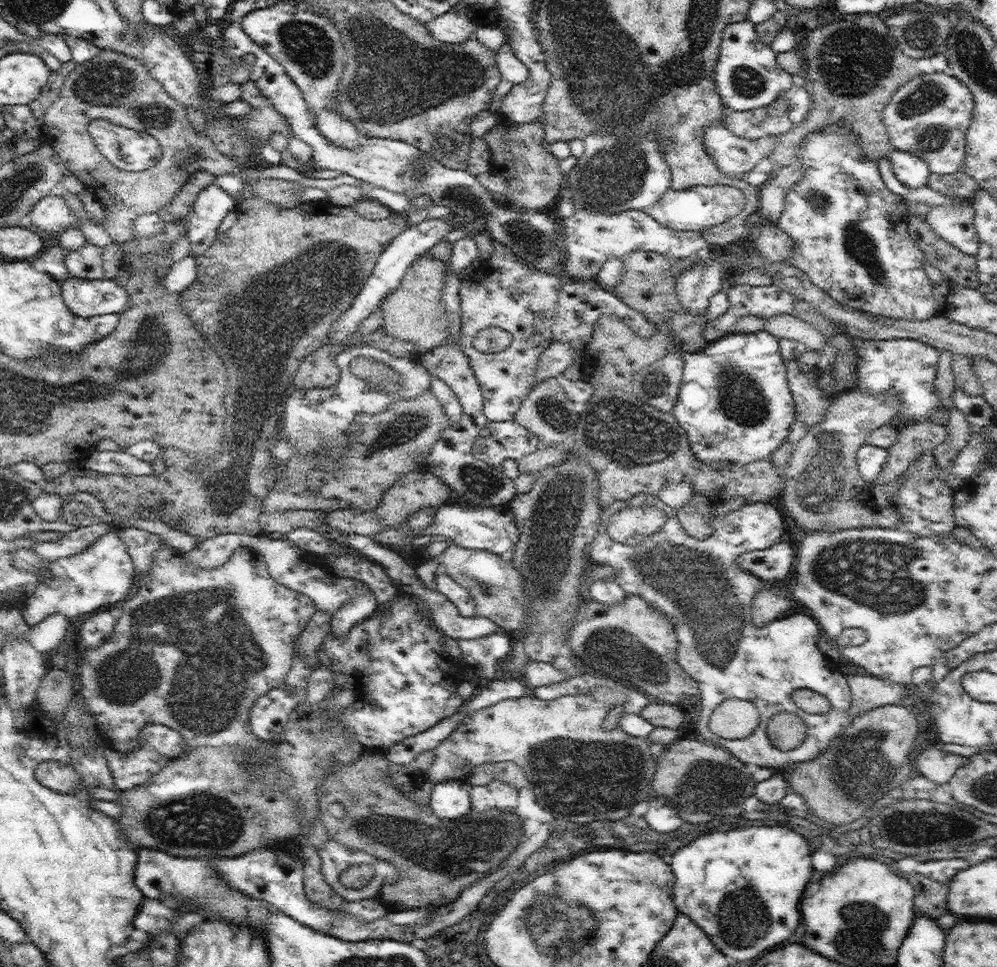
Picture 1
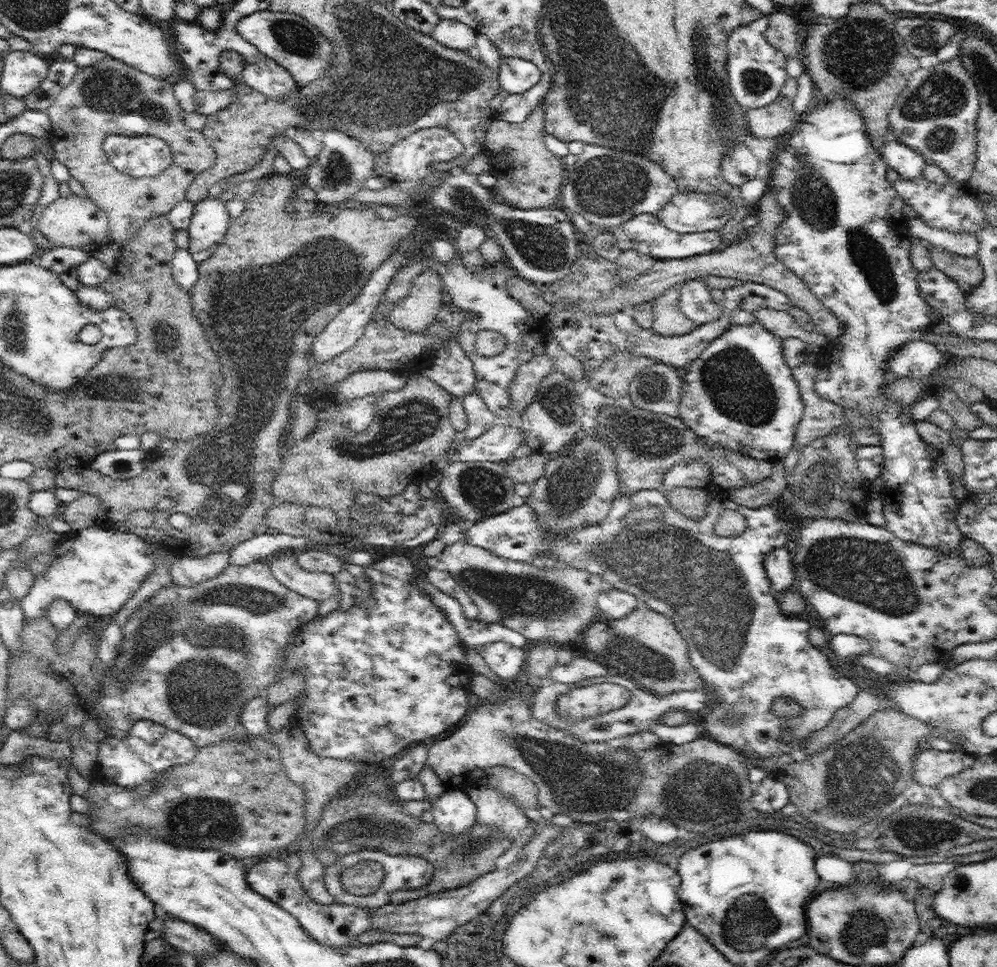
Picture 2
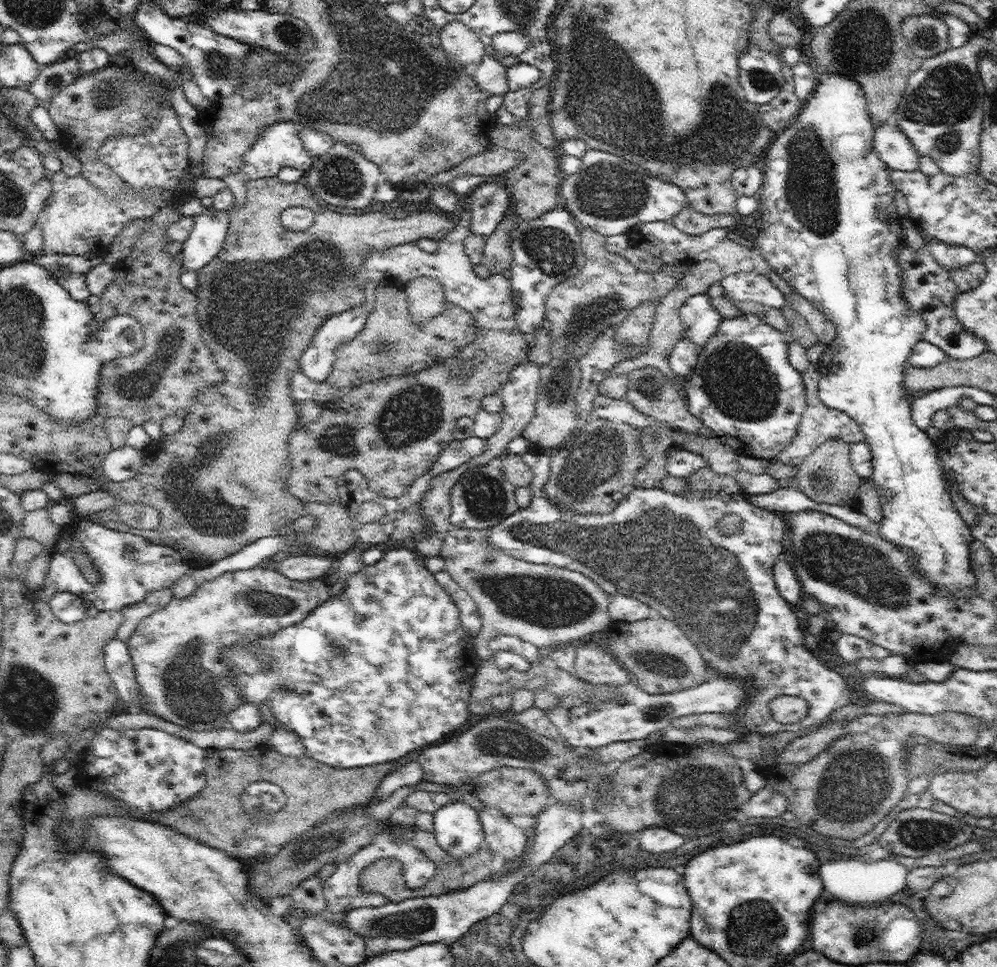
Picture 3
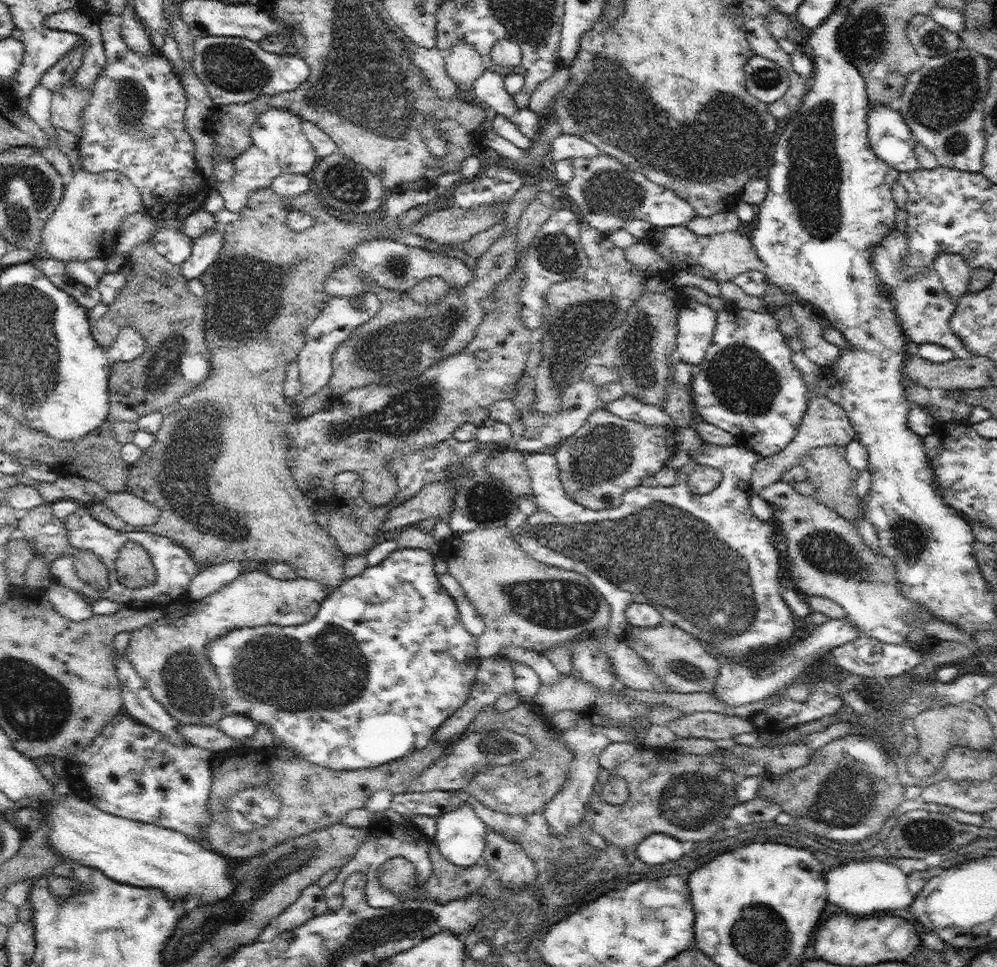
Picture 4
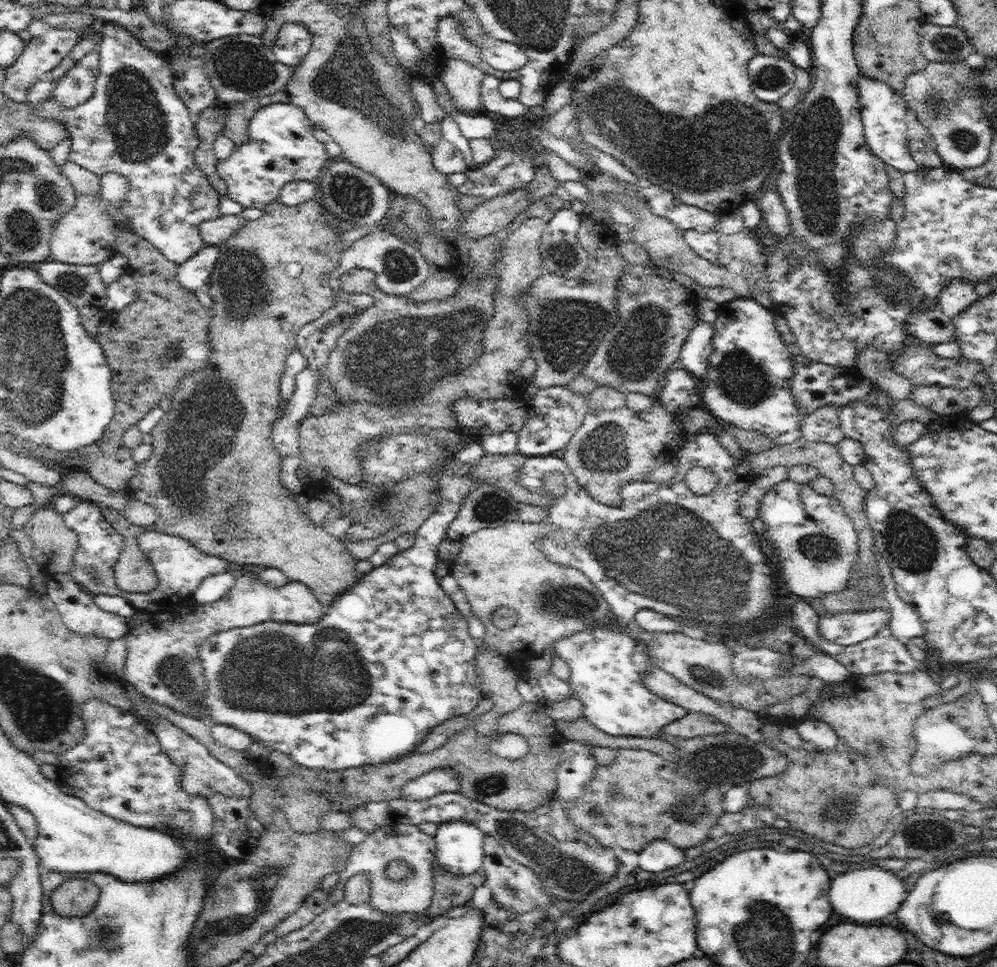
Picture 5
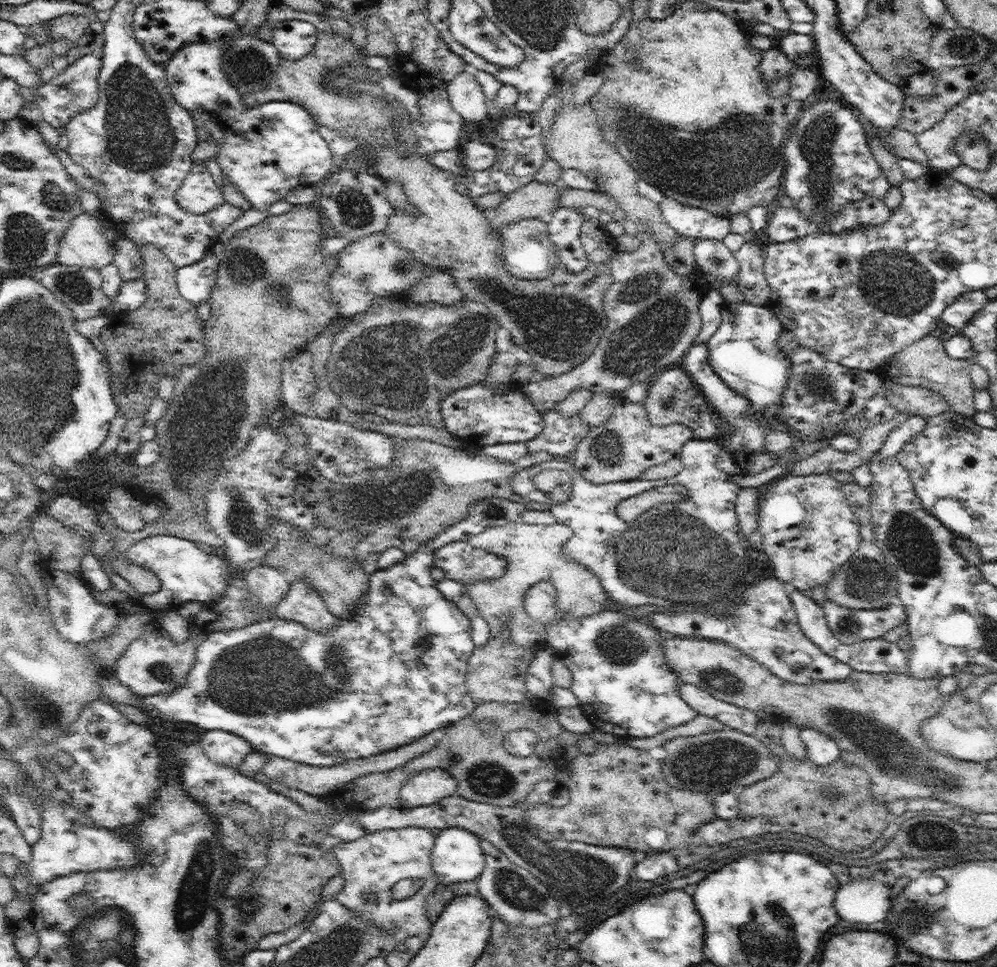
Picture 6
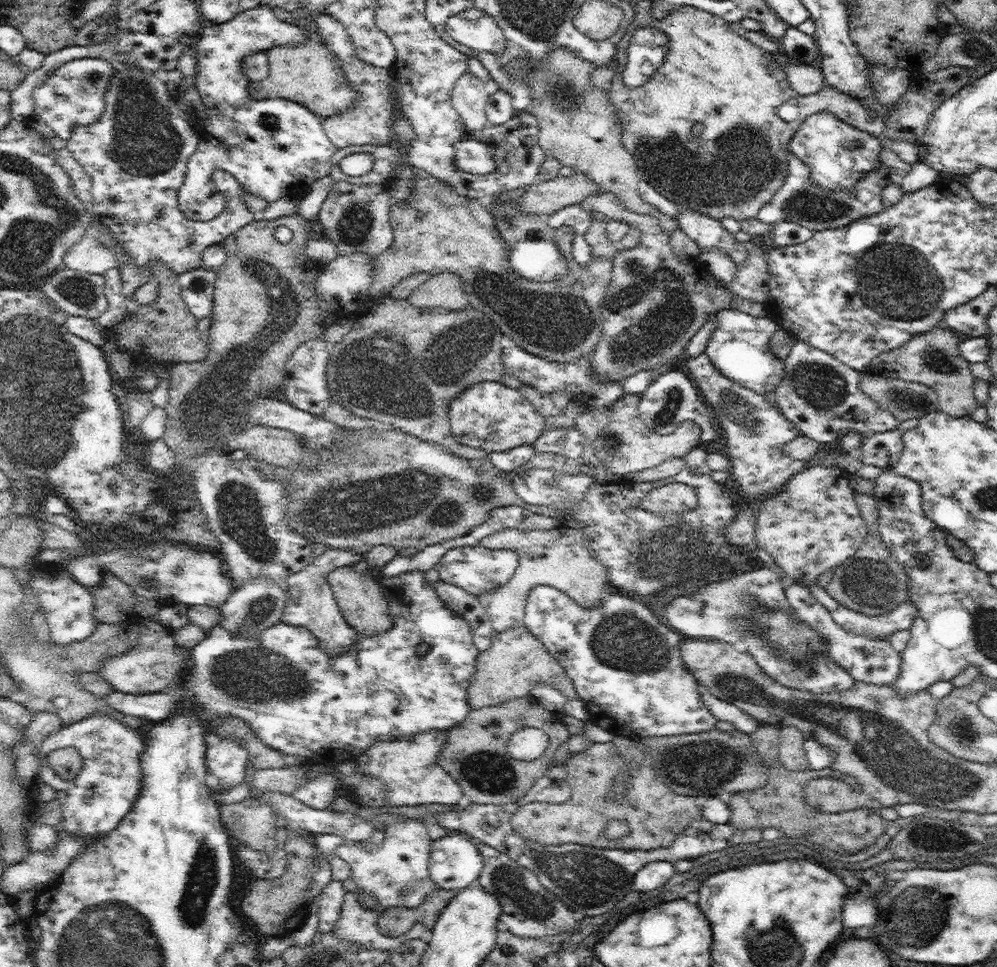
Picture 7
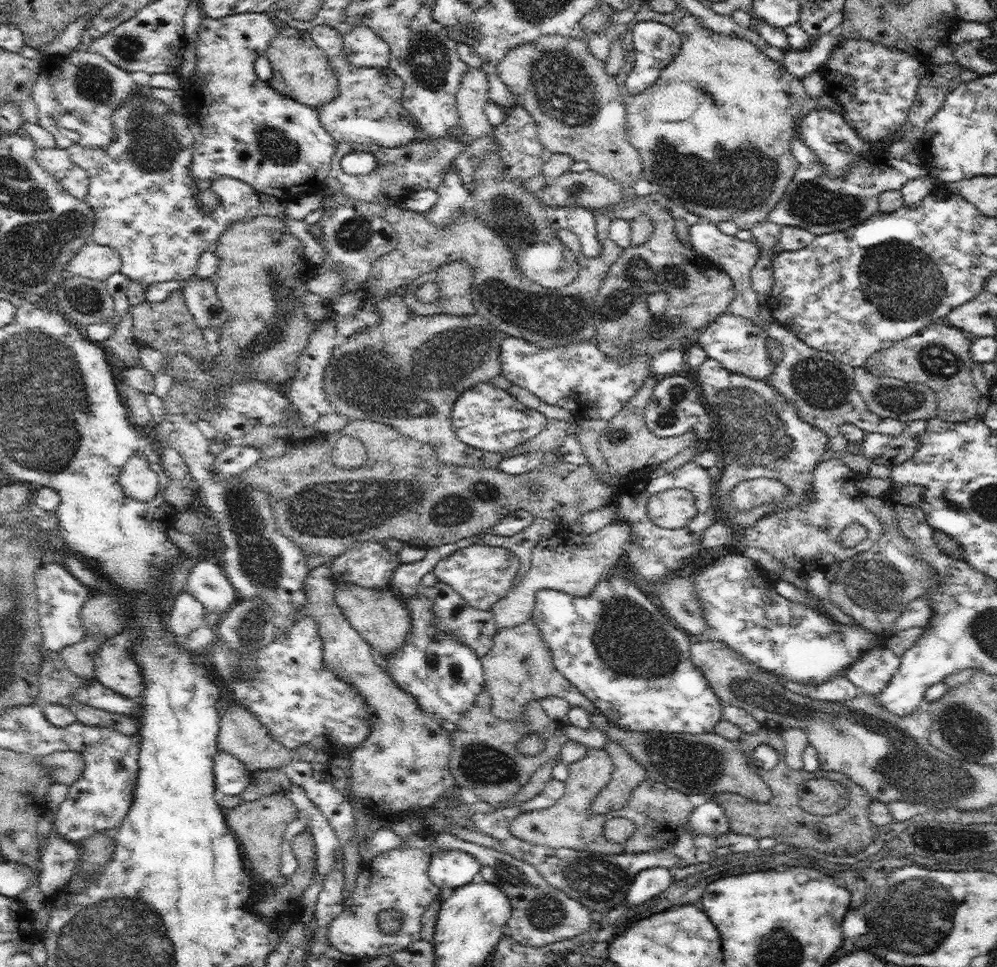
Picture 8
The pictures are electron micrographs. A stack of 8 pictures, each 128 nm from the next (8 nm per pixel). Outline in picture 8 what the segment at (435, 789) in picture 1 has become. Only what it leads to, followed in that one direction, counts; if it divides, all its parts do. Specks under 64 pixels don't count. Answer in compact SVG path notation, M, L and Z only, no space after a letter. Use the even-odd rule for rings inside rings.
M440 849L430 858L430 880L445 892L455 890L479 877L481 864L474 856L458 849Z

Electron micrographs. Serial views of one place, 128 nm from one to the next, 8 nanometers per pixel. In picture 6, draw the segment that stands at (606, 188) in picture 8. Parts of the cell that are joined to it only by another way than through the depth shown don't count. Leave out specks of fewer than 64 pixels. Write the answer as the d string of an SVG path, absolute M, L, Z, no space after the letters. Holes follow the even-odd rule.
M532 180L514 192L509 192L495 208L496 215L490 219L490 228L500 231L506 224L519 220L549 218L560 205L560 191L564 191L564 187L563 180L556 184Z

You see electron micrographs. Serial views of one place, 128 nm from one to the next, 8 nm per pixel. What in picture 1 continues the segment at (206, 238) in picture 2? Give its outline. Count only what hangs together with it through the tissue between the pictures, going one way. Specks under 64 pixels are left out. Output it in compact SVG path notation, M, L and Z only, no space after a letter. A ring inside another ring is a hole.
M212 183L200 193L194 202L192 212L186 216L187 238L191 242L192 256L201 256L218 238L216 231L222 219L237 206L238 200L232 198L220 186Z

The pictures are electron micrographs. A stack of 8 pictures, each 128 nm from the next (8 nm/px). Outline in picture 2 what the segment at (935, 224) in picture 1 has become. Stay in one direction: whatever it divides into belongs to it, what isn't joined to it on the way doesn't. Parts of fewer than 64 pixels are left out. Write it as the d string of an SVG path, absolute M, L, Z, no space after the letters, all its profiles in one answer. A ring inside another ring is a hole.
M914 216L907 218L910 234L912 238L928 241L929 244L937 248L944 248L953 254L961 256L976 257L979 250L979 242L976 236L966 231L956 230L955 232L946 229L936 229L922 218Z

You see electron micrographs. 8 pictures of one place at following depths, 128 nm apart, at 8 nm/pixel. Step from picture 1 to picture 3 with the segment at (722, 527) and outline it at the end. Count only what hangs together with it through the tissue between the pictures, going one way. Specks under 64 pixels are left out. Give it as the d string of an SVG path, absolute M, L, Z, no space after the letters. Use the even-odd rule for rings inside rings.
M530 447L523 454L523 459L534 471L531 503L489 528L490 544L518 560L580 571L609 595L633 596L648 604L655 614L678 620L678 628L696 645L712 674L732 676L744 682L748 698L737 718L744 728L743 738L756 734L774 736L784 731L804 732L827 722L834 710L854 703L861 695L844 676L822 665L815 649L808 649L809 643L795 610L780 596L774 580L774 563L780 552L784 552L782 538L788 532L786 524L774 511L752 505L734 476L716 474L706 466L688 476L688 492L684 494L666 492L660 487L635 487L620 499L611 513L566 514L544 494L544 483L550 475L551 455ZM729 513L742 517L742 529L726 536L716 525ZM780 695L804 697L808 702L808 717L792 725L774 720L769 704Z

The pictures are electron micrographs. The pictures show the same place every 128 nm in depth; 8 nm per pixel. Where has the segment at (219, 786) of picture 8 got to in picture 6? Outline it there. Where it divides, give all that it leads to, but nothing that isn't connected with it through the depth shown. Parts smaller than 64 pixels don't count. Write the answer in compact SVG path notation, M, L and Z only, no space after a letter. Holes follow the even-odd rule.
M217 729L205 732L199 745L213 762L235 769L253 752L253 747L246 739Z

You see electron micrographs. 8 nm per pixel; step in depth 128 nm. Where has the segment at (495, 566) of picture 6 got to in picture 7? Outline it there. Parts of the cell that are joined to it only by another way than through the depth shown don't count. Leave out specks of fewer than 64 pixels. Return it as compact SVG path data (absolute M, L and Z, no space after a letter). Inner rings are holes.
M482 545L454 547L444 553L435 569L439 577L476 596L504 586L516 572L518 554L512 550L492 550Z

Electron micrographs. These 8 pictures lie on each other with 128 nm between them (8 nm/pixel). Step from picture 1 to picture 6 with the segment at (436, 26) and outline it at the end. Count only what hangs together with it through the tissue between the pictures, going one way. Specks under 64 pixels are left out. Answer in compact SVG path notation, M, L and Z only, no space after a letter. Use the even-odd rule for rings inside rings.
M465 65L464 70L447 84L447 94L452 108L465 121L478 123L488 117L488 99L474 77L476 72L475 67Z

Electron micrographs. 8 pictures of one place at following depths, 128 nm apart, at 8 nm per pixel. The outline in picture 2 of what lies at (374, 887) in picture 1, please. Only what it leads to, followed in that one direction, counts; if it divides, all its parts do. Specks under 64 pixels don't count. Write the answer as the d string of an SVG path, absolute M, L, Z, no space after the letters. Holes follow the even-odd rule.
M362 849L359 852L348 853L346 855L336 855L335 864L325 867L324 880L328 892L334 896L334 901L346 905L360 905L360 907L370 907L373 909L380 908L389 903L389 894L394 891L409 891L415 888L425 887L432 880L434 875L434 866L422 858L407 855L386 856L381 851L372 849ZM361 861L373 861L379 863L384 868L384 882L380 885L380 889L372 894L362 896L360 894L350 894L342 886L341 874L346 867L351 867Z

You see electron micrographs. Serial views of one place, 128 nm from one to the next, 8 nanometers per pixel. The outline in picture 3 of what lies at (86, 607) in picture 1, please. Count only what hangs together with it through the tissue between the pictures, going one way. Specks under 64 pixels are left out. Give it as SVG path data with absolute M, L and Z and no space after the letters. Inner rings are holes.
M73 519L62 530L62 536L51 553L46 582L41 590L34 592L32 597L36 596L38 599L45 597L49 600L56 593L70 592L86 600L90 606L96 607L99 611L122 610L126 605L146 599L146 595L152 591L172 587L174 581L182 575L186 576L192 567L191 563L170 546L150 542L140 535L110 530L88 519ZM128 546L134 549L130 551ZM80 550L86 552L92 558L92 562L100 568L98 585L88 583L82 571L78 569L74 556Z

